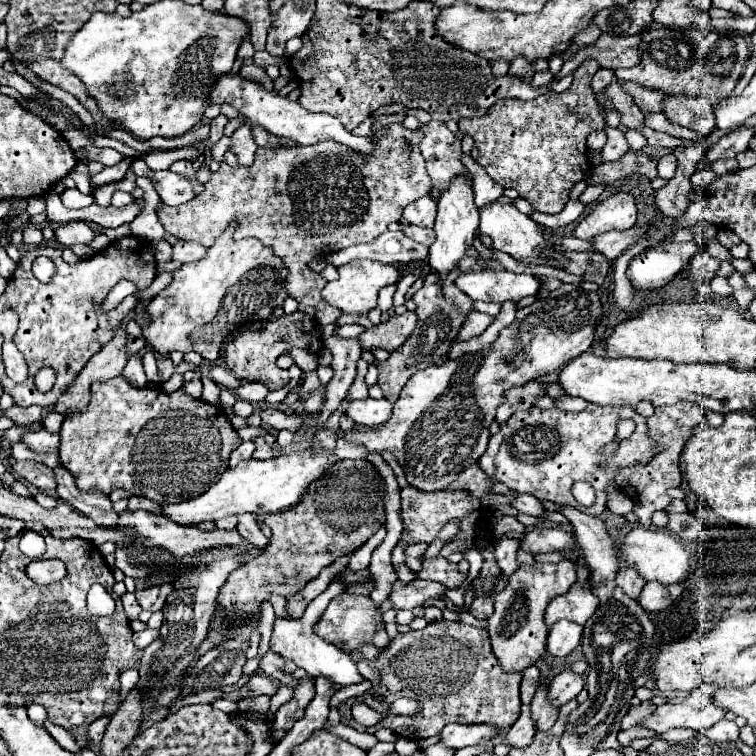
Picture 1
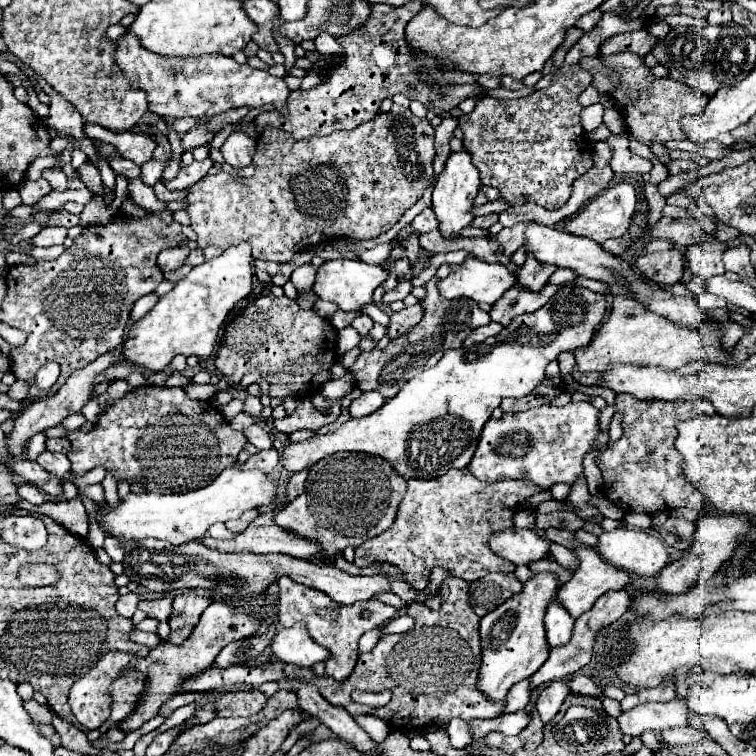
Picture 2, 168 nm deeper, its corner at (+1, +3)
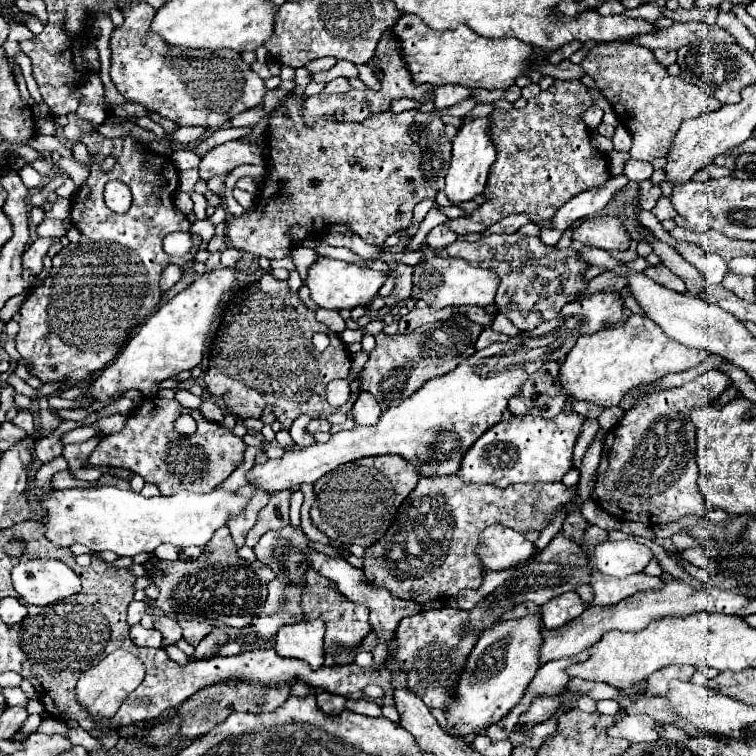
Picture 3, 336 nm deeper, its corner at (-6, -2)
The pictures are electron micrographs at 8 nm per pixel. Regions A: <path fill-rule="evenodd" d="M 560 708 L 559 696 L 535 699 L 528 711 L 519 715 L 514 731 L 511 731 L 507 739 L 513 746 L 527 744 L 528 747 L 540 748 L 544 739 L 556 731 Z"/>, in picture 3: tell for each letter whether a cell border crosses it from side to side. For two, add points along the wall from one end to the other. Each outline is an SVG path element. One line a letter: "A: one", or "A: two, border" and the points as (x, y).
A: two, border (556, 715), (549, 716), (536, 723), (517, 724)

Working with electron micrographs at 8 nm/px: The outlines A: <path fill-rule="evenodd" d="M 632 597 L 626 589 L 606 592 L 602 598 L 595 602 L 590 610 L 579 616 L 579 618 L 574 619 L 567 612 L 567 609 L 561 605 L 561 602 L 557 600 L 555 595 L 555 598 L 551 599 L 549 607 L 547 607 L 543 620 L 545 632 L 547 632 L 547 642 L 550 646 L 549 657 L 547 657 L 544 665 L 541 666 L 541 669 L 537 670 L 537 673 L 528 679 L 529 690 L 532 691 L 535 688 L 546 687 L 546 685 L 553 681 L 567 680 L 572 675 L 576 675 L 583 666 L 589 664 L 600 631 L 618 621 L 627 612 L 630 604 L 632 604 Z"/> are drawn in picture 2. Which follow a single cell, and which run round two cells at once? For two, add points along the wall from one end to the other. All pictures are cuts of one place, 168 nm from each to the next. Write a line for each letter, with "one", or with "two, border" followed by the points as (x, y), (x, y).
A: two, border (575, 619), (571, 636), (566, 643), (550, 648)

